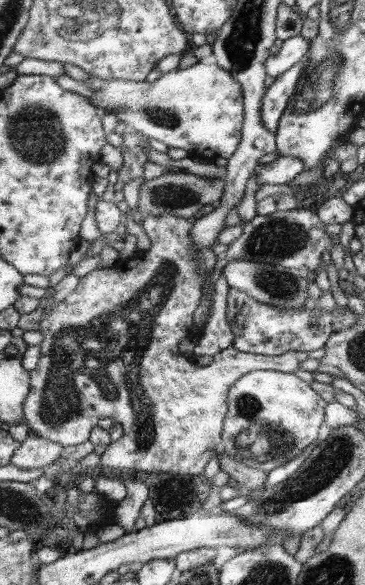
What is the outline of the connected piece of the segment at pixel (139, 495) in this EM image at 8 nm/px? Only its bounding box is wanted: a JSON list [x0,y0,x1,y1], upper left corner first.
[115,477,149,532]

